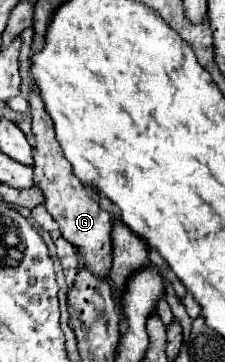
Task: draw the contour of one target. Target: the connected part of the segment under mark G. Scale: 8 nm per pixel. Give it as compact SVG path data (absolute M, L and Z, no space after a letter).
M31 84L31 94L29 94L29 108L31 108L31 130L35 134L35 174L33 180L37 186L41 186L45 194L45 208L49 214L55 218L55 222L61 228L61 234L65 240L73 242L77 246L83 262L81 268L93 270L97 276L105 278L109 274L111 266L111 226L113 218L107 210L99 206L99 194L93 188L87 188L75 174L69 164L69 160L63 156L63 150L59 142L55 140L55 130L53 130L53 120L45 110L43 98L37 90L35 84Z

